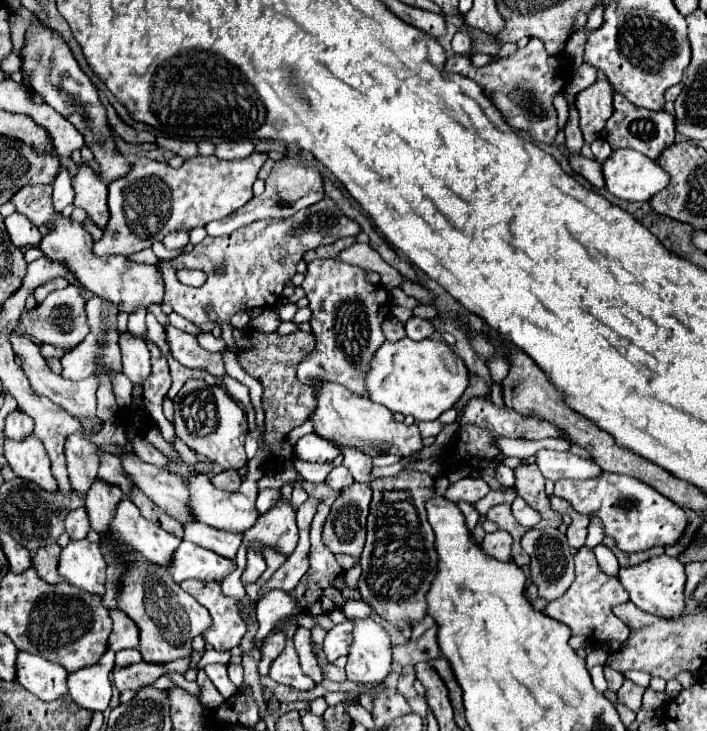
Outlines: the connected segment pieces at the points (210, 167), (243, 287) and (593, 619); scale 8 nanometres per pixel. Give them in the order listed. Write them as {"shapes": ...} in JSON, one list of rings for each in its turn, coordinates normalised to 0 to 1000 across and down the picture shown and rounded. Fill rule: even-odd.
{"shapes":[[[[356,209],[334,220],[280,212],[260,220],[255,231],[204,215],[195,218],[178,242],[153,253],[156,302],[147,313],[147,324],[133,330],[130,346],[187,349],[229,330],[240,316],[269,316],[303,300],[322,297],[356,272],[356,250],[376,218],[376,209]]],[[[455,272],[407,300],[371,300],[359,302],[317,324],[291,324],[269,346],[257,346],[243,357],[229,360],[229,376],[235,387],[232,415],[260,436],[277,442],[289,453],[303,450],[303,439],[294,439],[291,420],[300,420],[311,436],[325,436],[337,425],[359,420],[385,420],[396,412],[396,401],[419,373],[419,360],[436,341],[467,335],[484,324],[506,321],[509,308],[492,300],[475,275]],[[255,368],[283,368],[294,376],[283,395],[263,393],[249,382]]],[[[829,748],[818,751],[818,756],[812,759],[812,767],[815,767],[815,792],[809,795],[806,806],[792,819],[778,822],[767,839],[772,839],[784,850],[803,855],[809,869],[823,869],[835,877],[843,874],[843,880],[854,880],[854,877],[883,880],[891,869],[891,860],[880,855],[880,850],[866,839],[866,828],[874,828],[877,822],[880,825],[888,822],[885,806],[880,806],[871,789],[860,789],[849,781],[840,756],[832,754]]]]}

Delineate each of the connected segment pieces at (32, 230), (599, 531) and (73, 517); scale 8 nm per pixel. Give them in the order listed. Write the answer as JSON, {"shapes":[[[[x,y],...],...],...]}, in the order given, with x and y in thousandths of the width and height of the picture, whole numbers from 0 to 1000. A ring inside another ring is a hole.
{"shapes":[[[[17,291],[14,297],[6,300],[14,330],[20,332],[20,338],[37,338],[37,335],[52,335],[59,321],[55,313],[48,309],[31,291]]],[[[837,706],[832,721],[832,732],[827,741],[827,747],[832,751],[839,752],[842,747],[849,744],[854,737],[854,725],[851,724],[851,715],[844,707]]],[[[113,694],[99,699],[93,707],[93,729],[99,732],[99,737],[119,737],[124,726],[127,726],[127,713],[122,696]]]]}

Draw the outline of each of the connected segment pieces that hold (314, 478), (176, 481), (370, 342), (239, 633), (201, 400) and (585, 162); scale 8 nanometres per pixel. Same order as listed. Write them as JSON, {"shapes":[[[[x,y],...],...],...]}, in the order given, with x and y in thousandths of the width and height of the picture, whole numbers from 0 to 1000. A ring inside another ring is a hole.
{"shapes":[[[[419,631],[419,644],[441,661],[455,661],[461,655],[461,650],[470,644],[470,633],[433,633],[433,631]]],[[[192,620],[173,622],[170,628],[173,628],[175,644],[184,650],[184,655],[192,661],[192,666],[201,669],[201,674],[207,674],[207,680],[212,680],[229,699],[235,699],[238,707],[243,707],[255,715],[274,715],[274,707],[269,707],[269,672],[263,669],[263,655],[260,653],[238,647],[232,642],[223,642],[218,636],[209,636],[209,633],[198,631]]],[[[478,352],[438,357],[424,393],[438,412],[438,445],[441,458],[447,461],[447,475],[421,497],[419,516],[436,527],[441,518],[481,524],[504,540],[518,540],[515,513],[526,486],[546,466],[537,445],[549,431],[552,401],[537,390],[526,390],[515,368],[484,360]]],[[[274,792],[255,798],[255,803],[297,836],[300,855],[297,855],[294,866],[286,869],[291,882],[297,882],[303,888],[337,885],[337,877],[348,866],[348,855],[339,844],[339,833],[337,833],[337,819],[314,814],[311,800],[291,800],[291,798],[274,795]]],[[[266,518],[246,543],[246,560],[249,598],[283,625],[314,636],[314,642],[342,642],[348,636],[345,601],[351,595],[351,576],[339,554],[311,527],[294,527],[289,518]]],[[[812,212],[812,220],[806,220],[806,226],[809,226],[809,231],[818,239],[823,239],[843,259],[851,259],[854,256],[854,242],[851,242],[851,231],[849,231],[849,223],[846,220],[829,218],[823,212]]]]}

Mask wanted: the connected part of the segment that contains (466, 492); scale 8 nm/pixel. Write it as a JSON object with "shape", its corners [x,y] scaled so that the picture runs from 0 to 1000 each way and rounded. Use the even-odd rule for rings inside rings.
{"shape":[[[656,653],[648,661],[636,663],[631,672],[631,680],[642,688],[648,685],[659,685],[659,688],[673,688],[676,683],[682,683],[687,674],[693,672],[693,666],[682,658],[682,655],[670,655],[670,653]]]}

